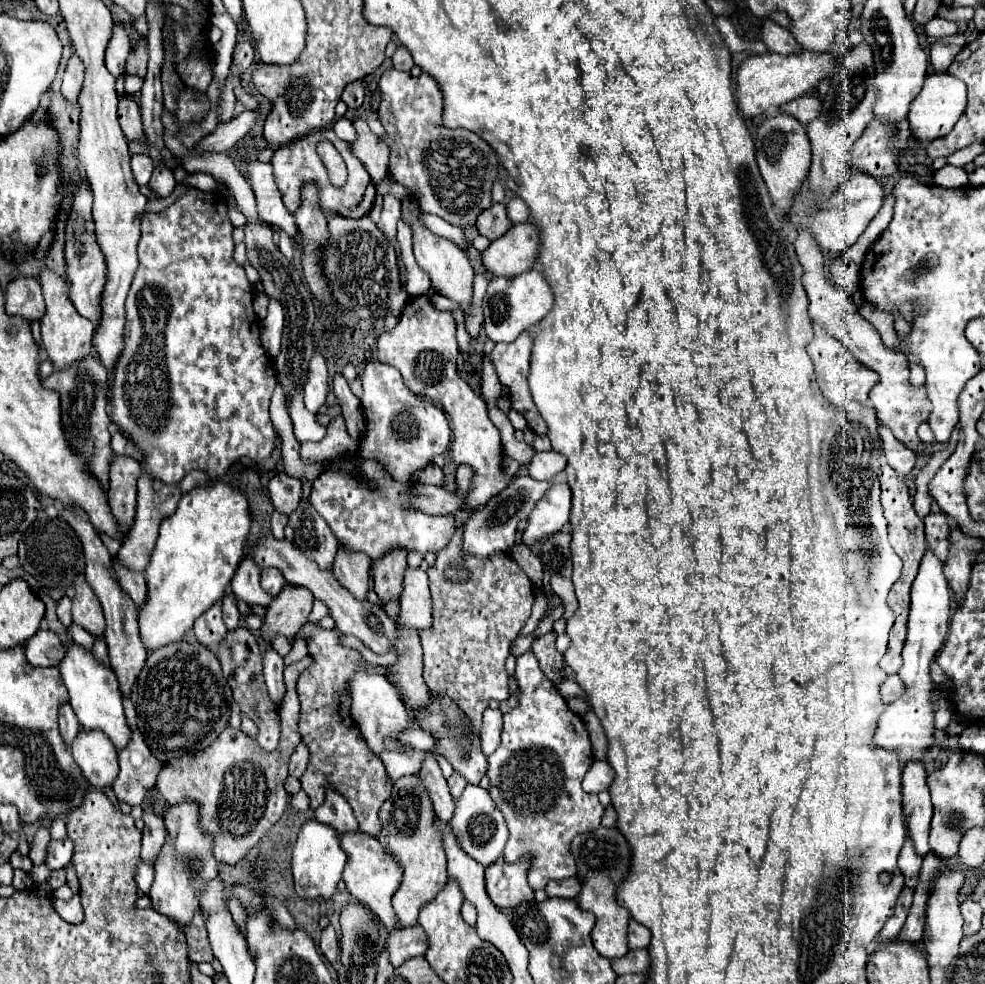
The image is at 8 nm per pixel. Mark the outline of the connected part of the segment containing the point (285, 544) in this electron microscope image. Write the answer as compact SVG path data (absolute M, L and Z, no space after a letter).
M266 536L256 552L256 564L262 566L262 568L268 568L268 566L276 566L282 570L284 578L292 584L298 584L298 586L306 586L316 598L320 598L322 602L326 602L330 606L330 612L332 612L332 618L336 622L336 626L344 632L344 634L352 634L356 638L360 638L372 652L376 654L386 654L394 648L394 642L398 638L398 632L396 632L396 624L392 618L388 618L388 614L384 612L384 608L380 606L372 606L370 602L358 602L356 598L350 596L348 590L344 590L332 570L320 570L312 560L308 560L300 550L296 550L296 546L288 540L276 540L274 536Z

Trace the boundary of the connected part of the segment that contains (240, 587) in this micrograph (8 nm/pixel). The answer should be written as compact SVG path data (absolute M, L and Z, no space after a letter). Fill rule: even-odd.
M246 556L242 560L230 586L232 586L232 592L236 592L236 596L240 600L244 600L252 606L268 608L268 604L272 602L272 596L268 596L268 592L264 592L260 586L260 568L252 562L250 556Z

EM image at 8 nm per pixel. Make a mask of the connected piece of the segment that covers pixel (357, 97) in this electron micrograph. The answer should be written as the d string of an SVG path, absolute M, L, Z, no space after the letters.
M358 80L358 82L348 84L348 88L342 92L342 100L344 100L350 108L362 106L364 96L366 96L366 82L364 82L364 80L362 80L362 82Z

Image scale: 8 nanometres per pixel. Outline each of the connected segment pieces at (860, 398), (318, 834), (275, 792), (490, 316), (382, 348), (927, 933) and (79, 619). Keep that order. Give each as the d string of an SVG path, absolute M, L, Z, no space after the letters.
M814 322L814 338L806 346L806 350L814 362L820 390L830 404L842 410L850 402L860 402L860 404L868 402L868 392L872 390L872 384L876 384L878 380L876 372L872 372L870 368L864 368L864 364L860 364L834 336L828 336L828 332L824 332L824 328L820 328L820 324L816 322Z
M310 820L302 826L298 834L298 842L292 852L292 874L296 884L296 894L302 900L330 900L338 892L338 882L342 880L342 870L346 864L346 854L340 848L338 832L328 826L320 824L316 820Z
M288 686L284 710L282 738L274 752L264 752L256 738L250 738L240 728L228 726L212 742L212 746L194 756L188 754L170 760L158 776L158 790L168 804L198 804L200 826L212 834L212 854L220 864L242 862L286 810L288 794L284 790L284 782L288 778L288 762L302 740L298 730L300 702L296 686Z
M536 268L514 278L494 278L490 280L482 302L486 334L494 342L514 342L524 330L536 326L552 310L552 304L552 288L548 280L544 280L544 274Z
M426 296L410 298L396 328L384 332L378 338L376 358L388 366L398 368L404 384L414 394L438 402L450 416L454 424L454 440L450 446L452 462L472 464L472 468L476 470L476 480L470 490L472 494L468 496L466 504L478 510L492 496L496 496L496 492L502 492L502 488L508 486L510 478L504 478L502 474L500 430L492 424L492 420L488 420L488 406L484 404L484 400L478 394L474 394L474 390L458 376L458 342L452 314L436 310L430 304L430 298Z
M944 868L940 876L934 880L932 894L928 898L928 908L926 908L926 926L924 926L924 948L926 948L926 958L930 964L940 964L948 966L958 952L960 940L962 940L962 914L960 914L960 902L958 902L958 892L964 884L964 872L954 870L954 868Z
M82 576L76 578L76 598L72 600L72 620L74 624L82 626L86 632L90 632L94 638L104 636L106 618L102 614L102 606L92 592L92 588L84 582Z

